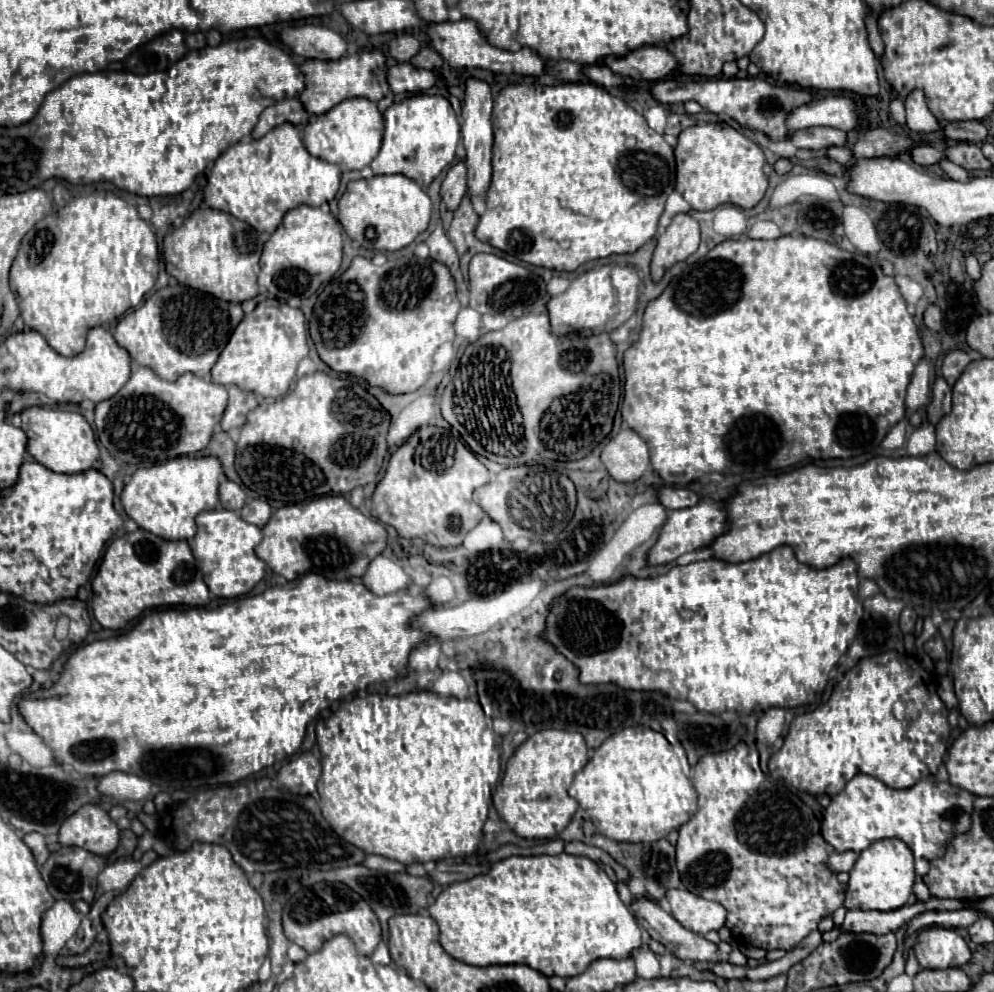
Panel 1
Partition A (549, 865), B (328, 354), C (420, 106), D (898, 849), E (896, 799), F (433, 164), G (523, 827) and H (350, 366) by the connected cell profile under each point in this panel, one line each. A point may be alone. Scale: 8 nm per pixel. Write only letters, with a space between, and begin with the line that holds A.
A
B H
C F
D
E
G

